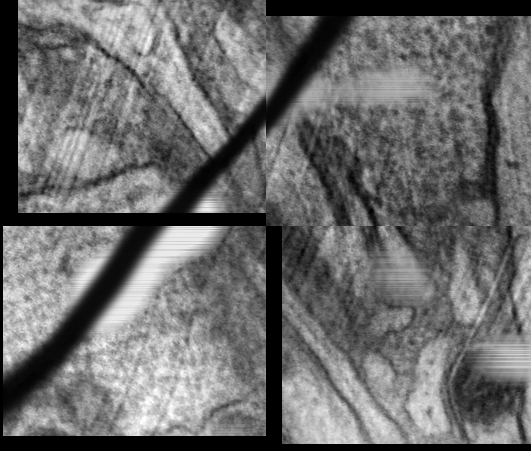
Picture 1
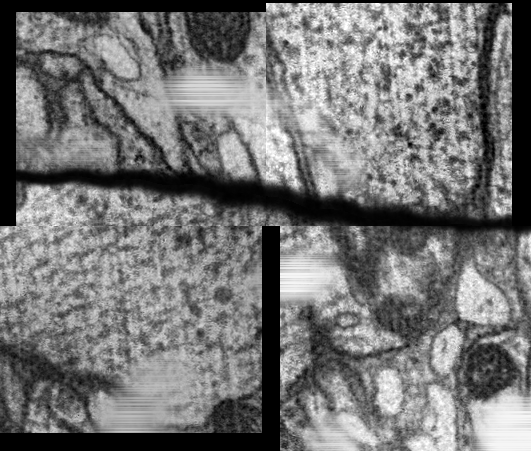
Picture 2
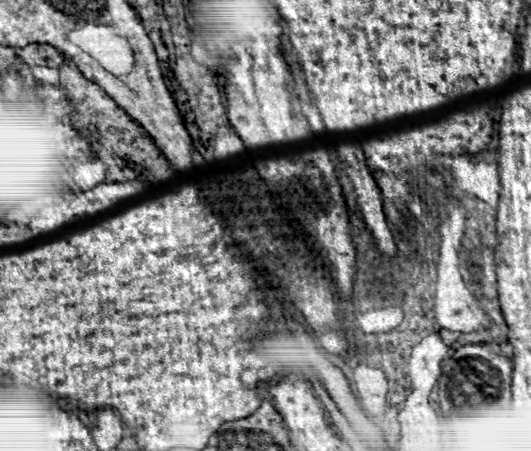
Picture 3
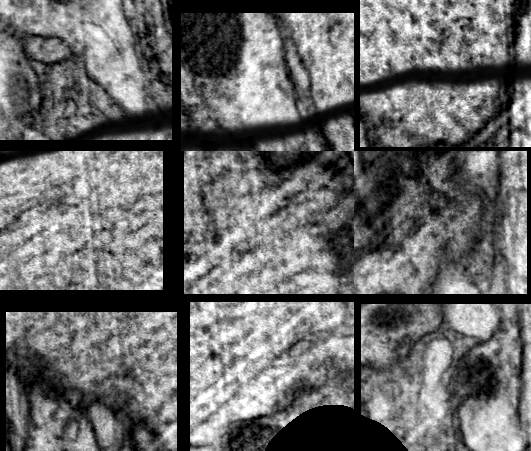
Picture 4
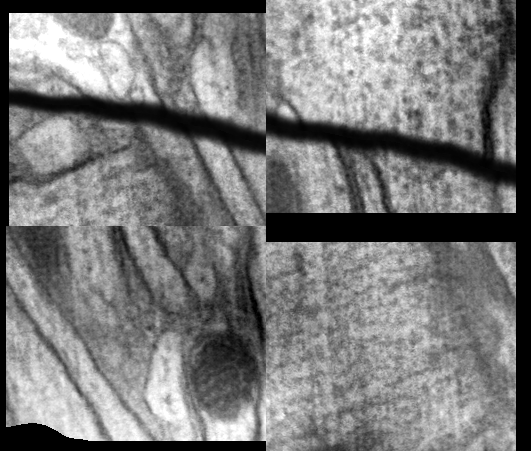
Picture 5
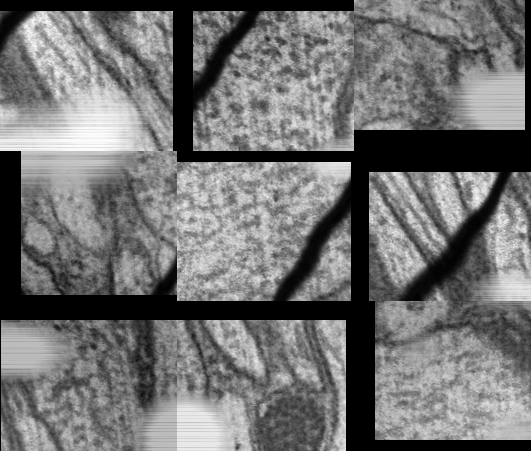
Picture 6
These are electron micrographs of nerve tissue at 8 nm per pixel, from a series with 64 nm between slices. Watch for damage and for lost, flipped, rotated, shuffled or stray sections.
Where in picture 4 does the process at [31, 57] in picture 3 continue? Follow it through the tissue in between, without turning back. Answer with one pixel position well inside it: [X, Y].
[46, 50]

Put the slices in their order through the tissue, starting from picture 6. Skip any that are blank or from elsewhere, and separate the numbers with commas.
6, 5, 1, 3, 2, 4

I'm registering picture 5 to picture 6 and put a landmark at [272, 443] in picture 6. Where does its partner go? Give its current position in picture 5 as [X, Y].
[205, 396]

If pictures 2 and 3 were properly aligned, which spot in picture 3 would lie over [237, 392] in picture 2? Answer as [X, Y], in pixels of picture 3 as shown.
[238, 412]

